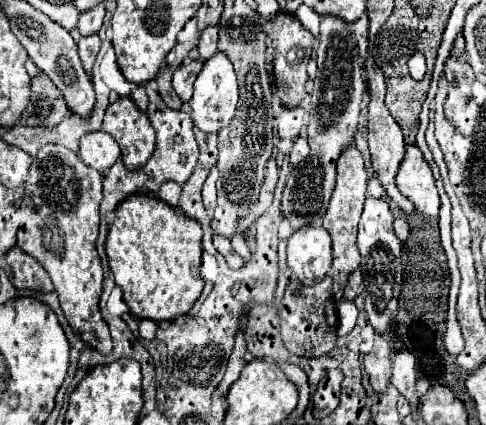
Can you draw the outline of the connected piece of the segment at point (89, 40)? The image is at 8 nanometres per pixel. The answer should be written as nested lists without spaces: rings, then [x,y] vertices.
[[[91,35],[91,37],[81,37],[81,41],[77,45],[79,45],[79,57],[81,57],[81,63],[83,63],[83,69],[91,75],[95,57],[97,57],[99,47],[101,47],[101,41],[99,41],[97,35]]]

